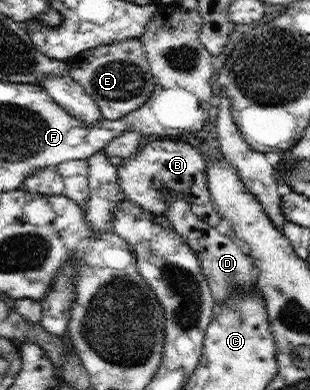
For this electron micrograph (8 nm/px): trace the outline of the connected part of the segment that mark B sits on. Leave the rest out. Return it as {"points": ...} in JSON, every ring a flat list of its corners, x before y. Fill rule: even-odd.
{"points":[[156,139,140,148,136,155,116,162,119,187,125,193,125,198,146,212,152,215,167,212,168,197,165,189,169,187,175,193,174,197,184,200,190,206,191,212,209,227,216,227,221,221,213,208,207,188,207,161,197,147,174,139]]}

